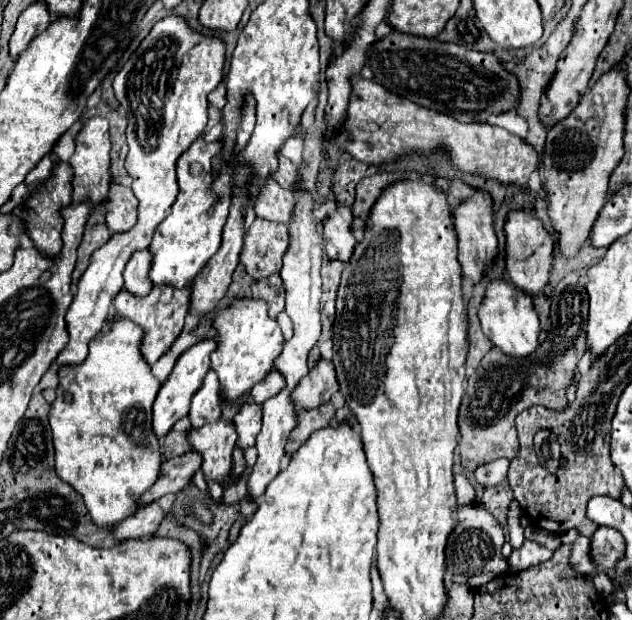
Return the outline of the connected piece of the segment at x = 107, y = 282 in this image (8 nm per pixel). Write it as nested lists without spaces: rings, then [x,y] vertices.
[[[165,16],[145,36],[125,66],[113,80],[115,96],[123,110],[129,112],[127,144],[129,154],[125,168],[131,176],[131,190],[139,200],[137,224],[127,232],[117,232],[93,252],[89,268],[77,284],[77,294],[67,310],[69,344],[57,356],[57,366],[79,366],[87,358],[89,342],[103,332],[109,320],[113,298],[123,290],[123,268],[133,252],[149,248],[155,228],[165,220],[173,206],[179,184],[175,164],[179,156],[197,140],[207,126],[207,96],[219,86],[223,76],[225,44],[219,38],[197,34],[179,16]]]

